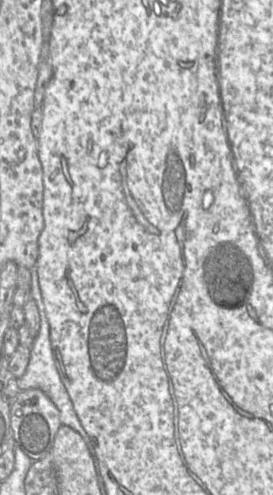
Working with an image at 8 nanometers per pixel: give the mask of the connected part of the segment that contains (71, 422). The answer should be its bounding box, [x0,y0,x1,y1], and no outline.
[17,265,96,455]

